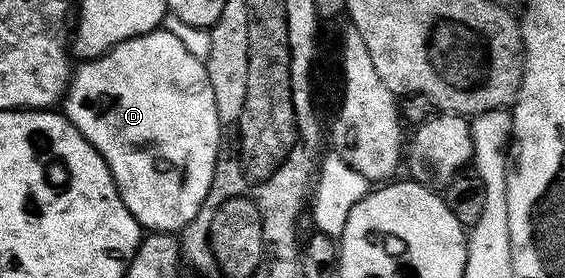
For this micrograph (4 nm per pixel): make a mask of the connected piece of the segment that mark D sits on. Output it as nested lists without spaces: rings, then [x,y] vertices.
[[[164,29],[148,31],[146,35],[136,35],[123,40],[122,43],[115,44],[97,59],[78,62],[69,80],[69,87],[65,90],[63,114],[107,161],[111,169],[111,177],[119,189],[119,197],[123,197],[123,205],[127,205],[131,217],[135,217],[135,221],[140,223],[146,232],[180,233],[184,231],[186,225],[195,217],[195,213],[199,213],[213,180],[213,170],[217,164],[217,150],[221,148],[221,118],[215,105],[215,93],[211,89],[208,66],[202,60],[195,58],[187,49],[187,45],[179,41],[179,37],[175,37],[170,31]]]

